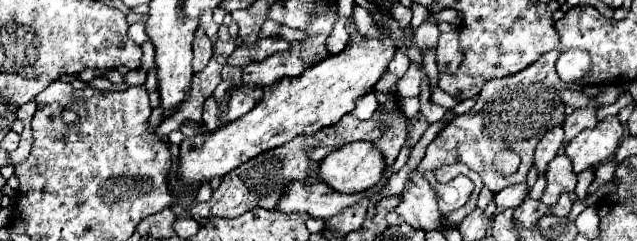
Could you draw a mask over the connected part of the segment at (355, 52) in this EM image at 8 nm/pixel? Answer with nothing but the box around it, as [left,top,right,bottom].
[178,19,396,189]

